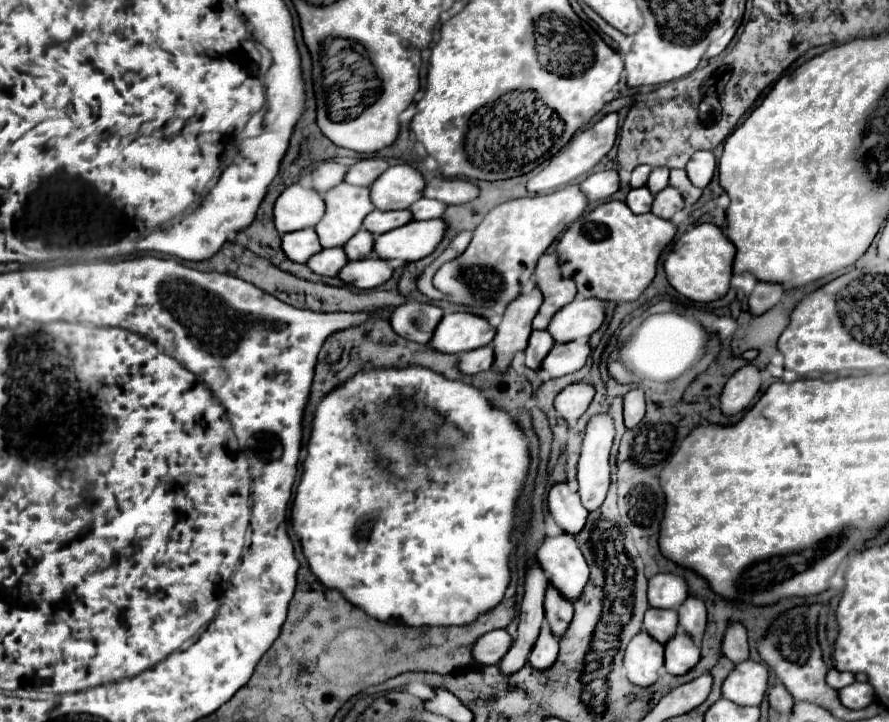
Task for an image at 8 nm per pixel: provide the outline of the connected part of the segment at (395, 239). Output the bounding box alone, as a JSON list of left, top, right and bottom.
[373,219,445,261]

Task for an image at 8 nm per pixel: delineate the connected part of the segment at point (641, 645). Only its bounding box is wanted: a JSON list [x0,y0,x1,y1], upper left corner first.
[625,629,663,687]

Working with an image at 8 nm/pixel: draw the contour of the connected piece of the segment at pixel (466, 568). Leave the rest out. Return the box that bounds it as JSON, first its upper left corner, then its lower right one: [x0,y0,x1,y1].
[291,369,529,625]

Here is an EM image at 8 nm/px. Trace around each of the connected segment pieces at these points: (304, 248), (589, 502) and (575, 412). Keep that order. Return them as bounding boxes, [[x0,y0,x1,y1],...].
[[281,229,321,263],[577,413,615,507],[553,383,595,423]]

